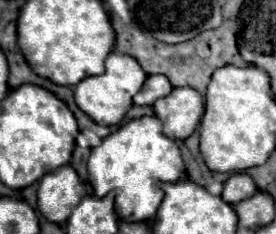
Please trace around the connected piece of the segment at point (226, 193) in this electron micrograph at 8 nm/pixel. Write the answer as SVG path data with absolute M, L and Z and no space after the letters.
M236 173L232 175L226 183L224 183L224 191L222 191L222 199L230 205L240 203L242 199L252 197L258 191L256 183L252 183L252 179L248 179L248 175L244 173Z

